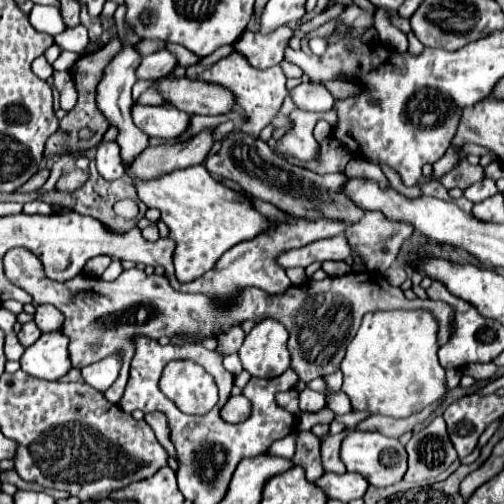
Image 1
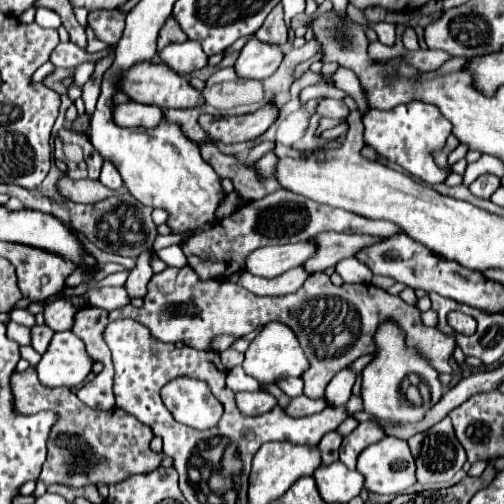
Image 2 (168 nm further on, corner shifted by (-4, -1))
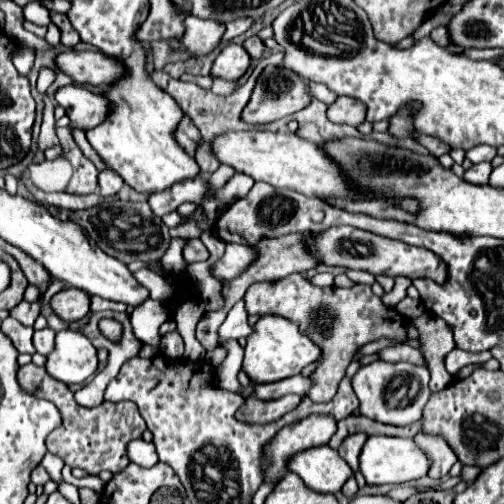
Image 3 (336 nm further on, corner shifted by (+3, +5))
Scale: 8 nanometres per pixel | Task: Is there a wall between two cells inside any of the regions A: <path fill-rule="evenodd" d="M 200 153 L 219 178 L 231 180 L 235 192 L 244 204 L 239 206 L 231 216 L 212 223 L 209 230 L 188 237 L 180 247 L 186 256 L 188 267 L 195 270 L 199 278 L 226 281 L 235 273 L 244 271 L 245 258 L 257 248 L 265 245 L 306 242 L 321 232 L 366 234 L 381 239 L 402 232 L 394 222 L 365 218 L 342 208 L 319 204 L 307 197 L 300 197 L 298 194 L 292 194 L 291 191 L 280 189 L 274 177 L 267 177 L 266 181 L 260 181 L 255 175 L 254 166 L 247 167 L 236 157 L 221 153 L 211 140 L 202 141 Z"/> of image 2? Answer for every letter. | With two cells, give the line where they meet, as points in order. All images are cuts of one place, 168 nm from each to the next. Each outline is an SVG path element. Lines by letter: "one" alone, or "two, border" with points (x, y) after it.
A: two, border (279, 189), (261, 197), (244, 203)

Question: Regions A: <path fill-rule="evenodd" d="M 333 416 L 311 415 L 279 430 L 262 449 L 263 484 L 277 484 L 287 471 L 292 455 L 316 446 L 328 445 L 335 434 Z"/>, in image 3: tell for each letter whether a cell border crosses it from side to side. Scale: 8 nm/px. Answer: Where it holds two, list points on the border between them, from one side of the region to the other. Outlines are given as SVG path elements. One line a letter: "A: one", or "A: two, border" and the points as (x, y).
A: one

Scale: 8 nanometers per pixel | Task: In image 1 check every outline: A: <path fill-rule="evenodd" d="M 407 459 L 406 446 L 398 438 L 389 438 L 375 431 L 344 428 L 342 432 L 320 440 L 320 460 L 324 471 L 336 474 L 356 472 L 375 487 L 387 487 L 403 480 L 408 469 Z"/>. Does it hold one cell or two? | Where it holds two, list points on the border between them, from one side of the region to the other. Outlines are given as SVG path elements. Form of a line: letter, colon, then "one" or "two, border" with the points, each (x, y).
A: two, border (343, 432), (339, 442), (338, 454), (346, 471)

